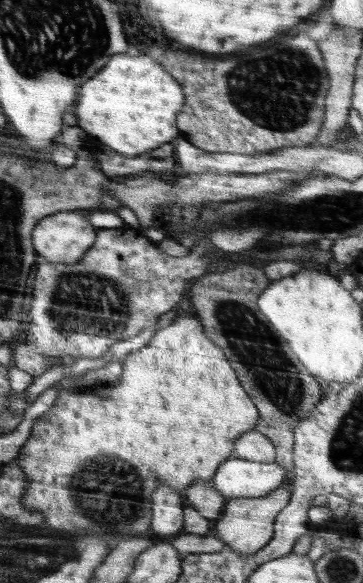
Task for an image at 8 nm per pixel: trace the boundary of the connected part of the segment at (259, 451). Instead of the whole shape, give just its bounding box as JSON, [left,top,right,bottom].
[233,431,275,462]

